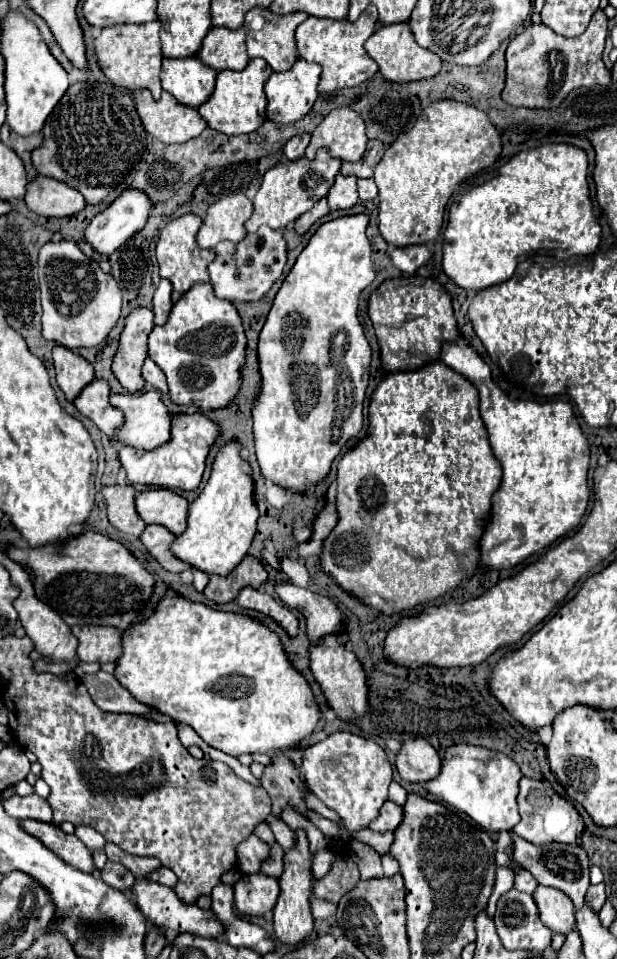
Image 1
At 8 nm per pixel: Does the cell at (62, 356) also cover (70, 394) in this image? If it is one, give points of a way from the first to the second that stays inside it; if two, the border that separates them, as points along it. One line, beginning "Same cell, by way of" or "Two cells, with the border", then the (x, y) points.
Same cell, by way of (65, 375)

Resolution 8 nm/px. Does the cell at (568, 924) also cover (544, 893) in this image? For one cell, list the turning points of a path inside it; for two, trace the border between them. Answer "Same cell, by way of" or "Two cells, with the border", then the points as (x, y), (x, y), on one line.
Same cell, by way of (558, 922), (551, 907)

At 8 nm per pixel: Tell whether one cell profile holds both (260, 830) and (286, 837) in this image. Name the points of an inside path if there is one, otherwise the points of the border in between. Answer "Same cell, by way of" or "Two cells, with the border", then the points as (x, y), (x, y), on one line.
Two cells, with the border (265, 821), (267, 823), (267, 826), (269, 826), (269, 828), (273, 830), (273, 834), (275, 834), (275, 840), (277, 840), (277, 842)

